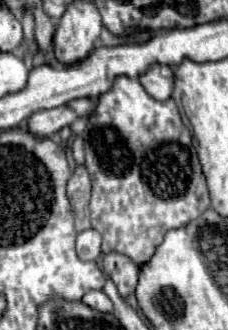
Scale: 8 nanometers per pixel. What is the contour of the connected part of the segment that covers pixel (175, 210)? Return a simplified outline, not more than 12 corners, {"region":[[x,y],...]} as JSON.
{"region":[[117,76],[81,136],[103,252],[211,206],[173,98]]}

